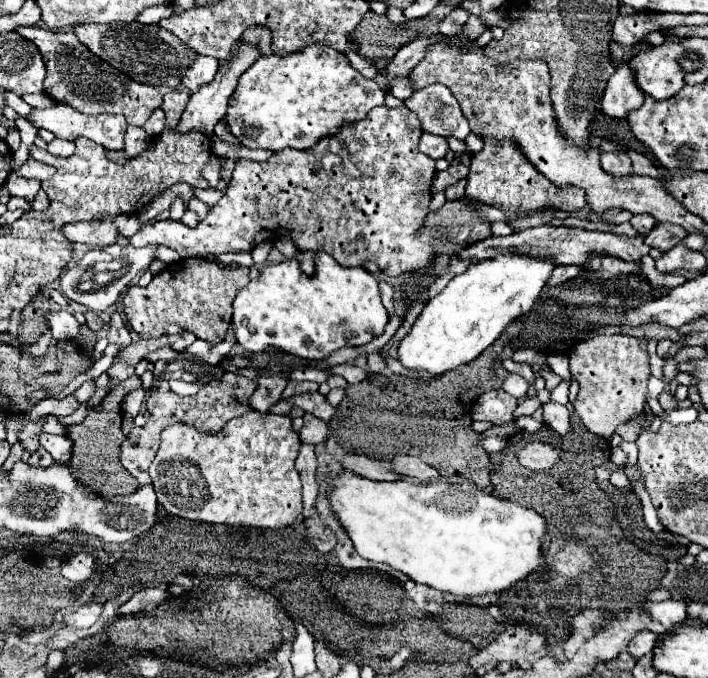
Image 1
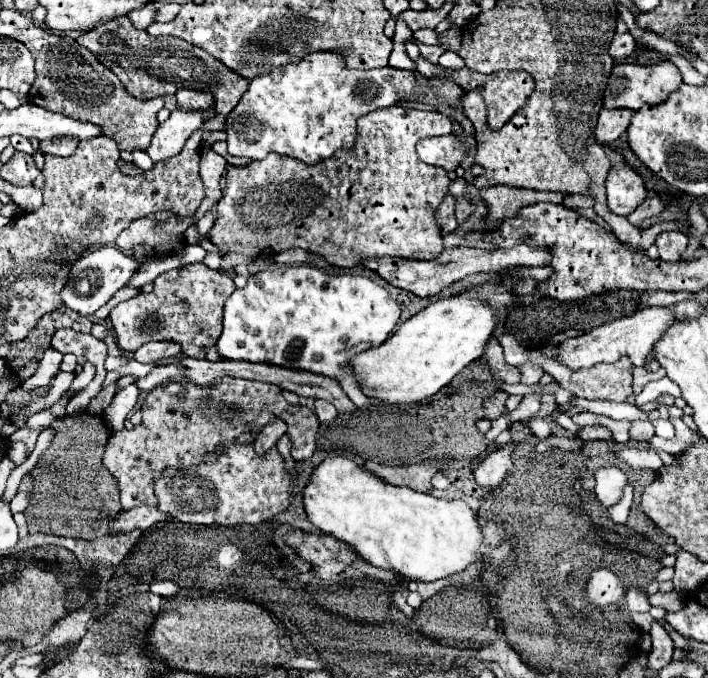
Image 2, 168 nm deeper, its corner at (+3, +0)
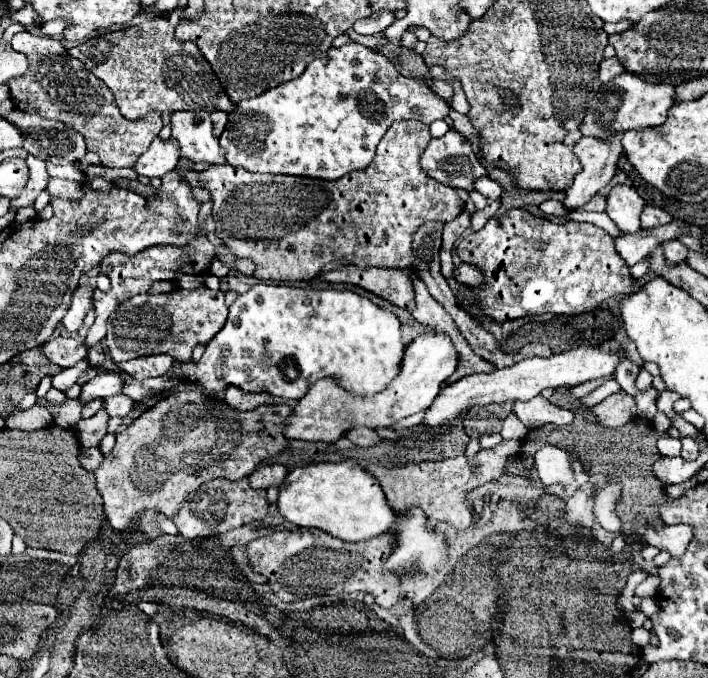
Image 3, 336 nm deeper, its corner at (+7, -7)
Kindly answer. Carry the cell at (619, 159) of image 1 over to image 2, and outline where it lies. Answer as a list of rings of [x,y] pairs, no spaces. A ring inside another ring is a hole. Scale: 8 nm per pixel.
[[[626,165],[622,169],[610,169],[606,177],[606,195],[610,211],[626,217],[648,197],[648,191],[644,189],[642,177]]]

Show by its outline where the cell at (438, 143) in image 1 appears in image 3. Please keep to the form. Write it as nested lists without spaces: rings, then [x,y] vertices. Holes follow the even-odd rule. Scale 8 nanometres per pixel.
[[[450,128],[442,138],[432,138],[420,156],[422,170],[450,188],[474,190],[474,180],[486,174],[470,142]]]

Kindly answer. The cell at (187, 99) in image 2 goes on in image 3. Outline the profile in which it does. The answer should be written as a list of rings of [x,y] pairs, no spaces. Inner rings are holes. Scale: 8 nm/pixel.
[[[172,112],[172,138],[180,142],[180,152],[192,162],[226,164],[224,150],[212,134],[208,112]]]

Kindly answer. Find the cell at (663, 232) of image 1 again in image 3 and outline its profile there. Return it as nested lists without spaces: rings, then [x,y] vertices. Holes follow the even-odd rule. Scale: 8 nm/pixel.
[[[668,240],[668,242],[664,242],[662,250],[664,250],[664,258],[666,258],[668,264],[682,264],[682,262],[686,262],[688,248],[680,240]]]

